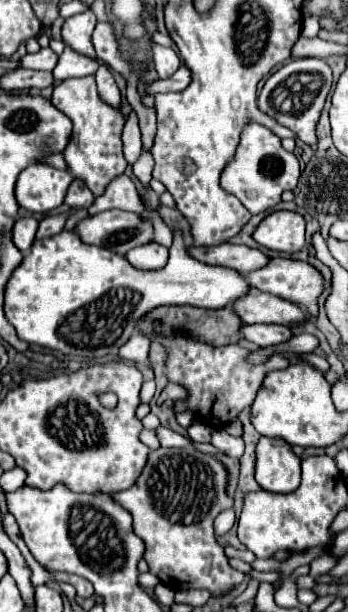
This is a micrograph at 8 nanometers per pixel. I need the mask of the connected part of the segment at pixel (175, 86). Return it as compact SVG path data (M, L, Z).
M182 64L178 68L178 72L166 80L158 80L158 82L152 82L148 86L148 92L150 94L156 94L156 92L180 92L184 90L188 84L192 82L192 72L186 64Z

